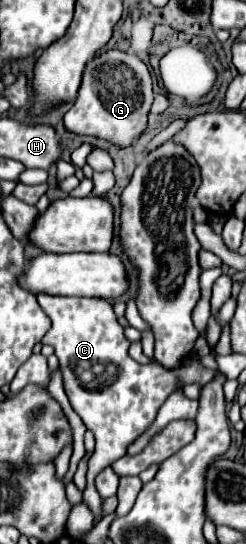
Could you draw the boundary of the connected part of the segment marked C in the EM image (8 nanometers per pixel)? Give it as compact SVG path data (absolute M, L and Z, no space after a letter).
M41 293L37 295L37 301L51 319L51 329L41 343L55 347L71 407L83 419L87 429L93 431L97 441L95 453L87 463L87 489L83 491L83 501L89 503L97 525L103 519L103 497L93 485L95 477L105 467L113 465L113 461L121 459L127 453L127 447L151 427L161 403L165 403L165 399L177 391L177 387L194 383L205 385L213 379L215 371L201 369L199 359L195 359L188 367L173 371L153 361L149 365L139 365L129 355L131 341L125 337L123 327L113 311L113 303L107 299Z

